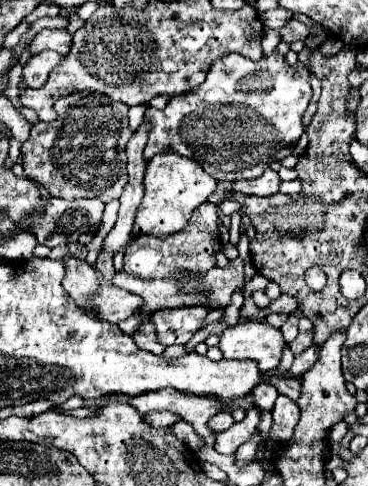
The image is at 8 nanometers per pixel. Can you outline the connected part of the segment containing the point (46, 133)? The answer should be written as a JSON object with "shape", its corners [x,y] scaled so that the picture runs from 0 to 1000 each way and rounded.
{"shape":[[[215,187],[166,200],[149,228],[155,245],[84,261],[84,282],[57,298],[73,364],[101,368],[144,405],[166,409],[264,405],[280,418],[323,409],[345,381],[340,302],[361,278],[345,245],[351,220],[291,195]]]}

